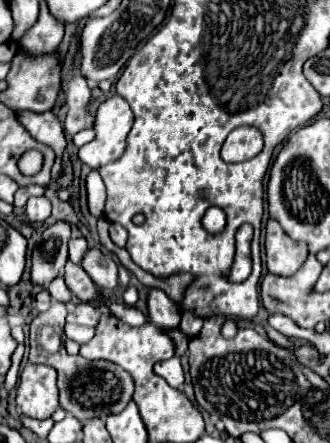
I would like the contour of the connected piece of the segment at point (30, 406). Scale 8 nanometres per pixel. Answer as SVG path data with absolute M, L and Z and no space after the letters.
M26 364L18 380L16 404L20 412L28 418L36 420L52 418L52 414L58 408L58 388L54 368L42 364Z

